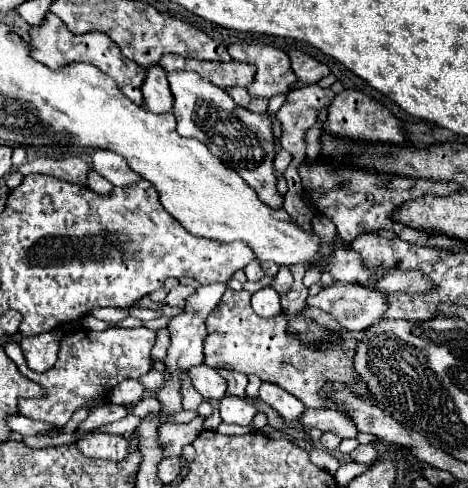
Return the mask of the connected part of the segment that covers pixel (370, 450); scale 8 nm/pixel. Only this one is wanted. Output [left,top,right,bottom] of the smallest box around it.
[351,444,377,466]

